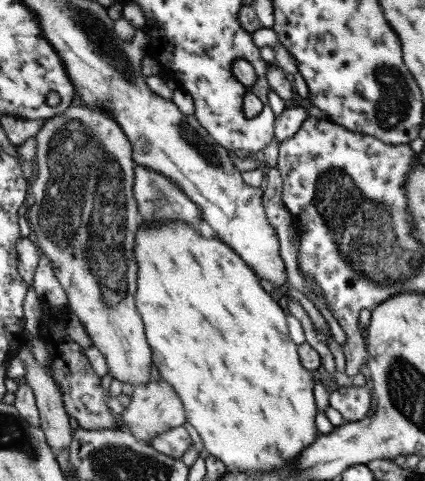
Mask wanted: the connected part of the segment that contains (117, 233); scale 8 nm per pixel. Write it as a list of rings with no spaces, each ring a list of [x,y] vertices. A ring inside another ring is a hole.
[[[85,104],[79,106],[70,106],[61,115],[55,118],[47,119],[44,127],[36,136],[37,140],[37,176],[32,185],[30,185],[31,194],[35,203],[28,209],[26,214],[29,226],[32,229],[32,237],[35,243],[45,250],[54,265],[55,275],[59,278],[59,283],[63,284],[63,289],[67,291],[71,311],[79,318],[84,326],[92,345],[107,356],[107,364],[110,366],[110,374],[117,380],[130,382],[133,386],[147,384],[151,378],[151,364],[154,364],[153,352],[146,336],[146,327],[141,315],[139,315],[138,304],[136,303],[136,294],[138,293],[139,265],[135,249],[137,248],[137,234],[142,222],[137,199],[134,193],[134,184],[136,181],[136,166],[138,163],[134,157],[134,145],[126,135],[126,131],[119,126],[110,112],[104,108],[89,108]]]

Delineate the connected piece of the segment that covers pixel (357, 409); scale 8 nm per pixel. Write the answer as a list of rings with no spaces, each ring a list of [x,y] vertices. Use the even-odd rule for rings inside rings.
[[[339,386],[328,398],[328,406],[335,409],[344,422],[359,421],[372,409],[367,387]]]

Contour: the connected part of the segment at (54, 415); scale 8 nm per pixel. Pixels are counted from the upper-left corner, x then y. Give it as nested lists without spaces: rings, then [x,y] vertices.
[[[23,347],[16,356],[27,365],[26,382],[36,394],[37,404],[43,431],[46,433],[50,447],[59,452],[73,442],[74,431],[71,430],[71,420],[67,414],[63,391],[46,367],[37,364],[33,354]]]

